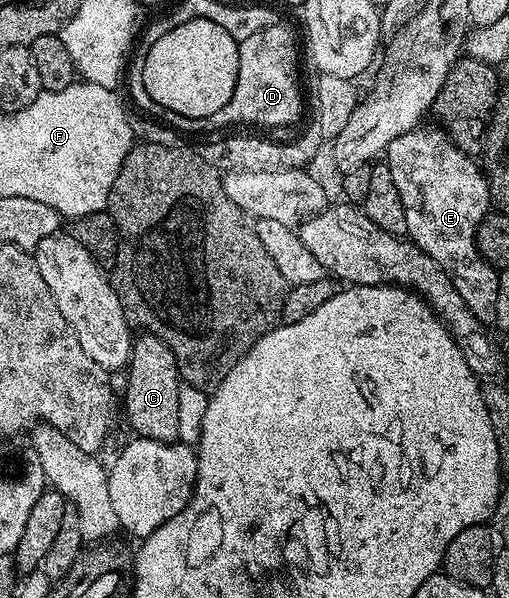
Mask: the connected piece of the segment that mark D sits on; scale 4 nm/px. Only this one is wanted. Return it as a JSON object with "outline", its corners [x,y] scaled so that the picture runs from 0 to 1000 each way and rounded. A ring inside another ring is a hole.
{"outline":[[[556,42],[515,48],[499,62],[483,62],[470,72],[468,129],[452,169],[444,169],[438,186],[424,189],[424,206],[440,206],[454,214],[464,206],[497,206],[503,212],[566,212],[589,199],[589,184],[597,186],[601,166],[593,157],[593,129],[589,112],[582,107],[582,65],[574,52]]]}

